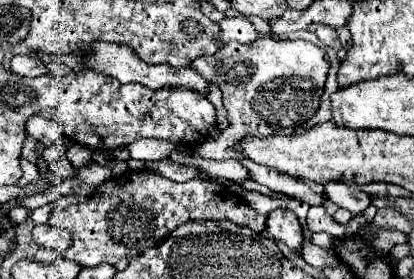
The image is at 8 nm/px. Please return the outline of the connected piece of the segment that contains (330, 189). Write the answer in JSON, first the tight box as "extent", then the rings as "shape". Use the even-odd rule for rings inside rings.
{"extent":[324,182,370,216],"shape":[[[328,182],[324,186],[324,192],[338,208],[346,208],[354,212],[354,216],[362,214],[370,204],[370,196],[366,192],[354,186],[342,186],[342,182]]]}

